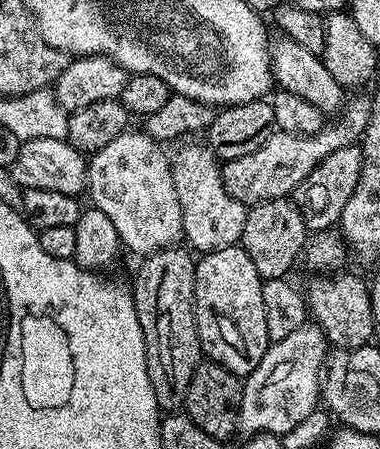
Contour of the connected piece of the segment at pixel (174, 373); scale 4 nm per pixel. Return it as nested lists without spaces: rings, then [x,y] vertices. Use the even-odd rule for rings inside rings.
[[[178,245],[167,246],[146,255],[135,274],[133,293],[137,320],[141,320],[141,332],[145,336],[149,384],[167,380],[181,380],[181,396],[187,396],[193,372],[204,357],[199,347],[199,333],[195,319],[195,263],[192,251],[179,250]]]

